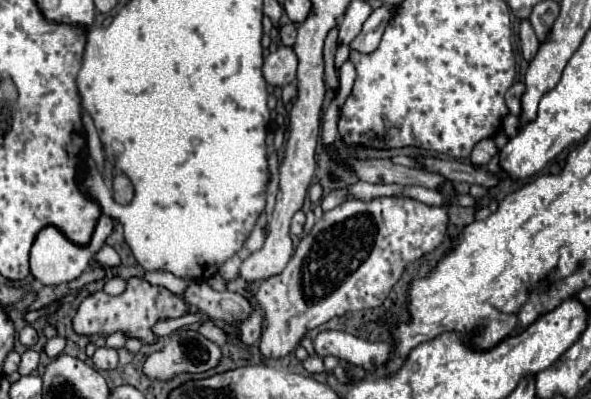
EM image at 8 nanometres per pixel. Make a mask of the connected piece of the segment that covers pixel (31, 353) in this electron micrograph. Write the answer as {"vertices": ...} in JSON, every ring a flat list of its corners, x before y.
{"vertices":[[34,349,24,351,20,357,22,357,22,361,20,361,20,365,18,365,18,373,20,373,20,375,30,375,32,371,36,371,40,355,38,355]]}

